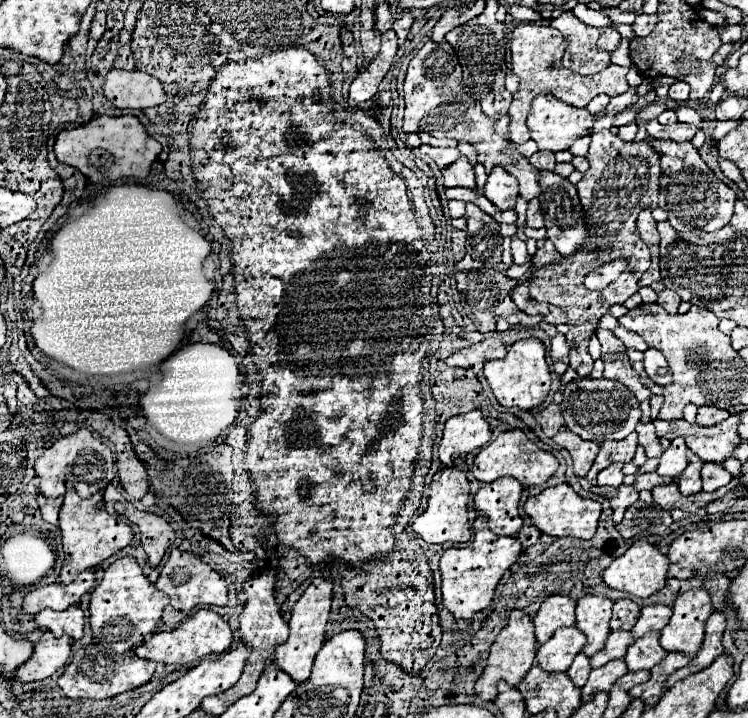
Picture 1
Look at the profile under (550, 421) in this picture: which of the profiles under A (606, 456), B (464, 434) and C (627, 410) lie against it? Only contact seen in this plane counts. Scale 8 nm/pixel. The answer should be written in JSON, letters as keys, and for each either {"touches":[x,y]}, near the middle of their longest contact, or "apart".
{"A":"apart","B":"apart","C":{"touches":[563,418]}}

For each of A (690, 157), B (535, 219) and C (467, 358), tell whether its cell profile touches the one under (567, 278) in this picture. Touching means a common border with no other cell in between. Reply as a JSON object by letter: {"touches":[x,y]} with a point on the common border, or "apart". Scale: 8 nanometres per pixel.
{"A":{"touches":[660,168]},"B":"apart","C":"apart"}

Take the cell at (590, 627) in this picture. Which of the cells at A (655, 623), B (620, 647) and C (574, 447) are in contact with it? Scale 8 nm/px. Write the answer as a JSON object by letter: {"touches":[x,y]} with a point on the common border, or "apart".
{"A":"apart","B":{"touches":[603,646]},"C":"apart"}

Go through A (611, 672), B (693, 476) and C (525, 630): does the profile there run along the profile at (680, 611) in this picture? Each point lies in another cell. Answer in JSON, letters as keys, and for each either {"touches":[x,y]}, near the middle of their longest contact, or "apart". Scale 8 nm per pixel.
{"A":"apart","B":"apart","C":"apart"}

